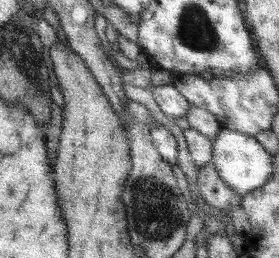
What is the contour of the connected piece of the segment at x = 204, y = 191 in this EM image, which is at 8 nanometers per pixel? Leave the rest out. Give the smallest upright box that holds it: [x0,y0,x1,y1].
[197,162,242,214]

